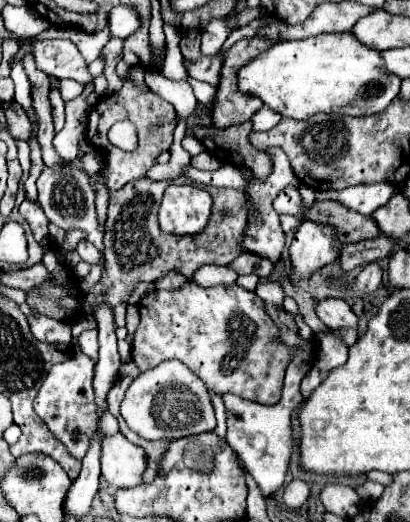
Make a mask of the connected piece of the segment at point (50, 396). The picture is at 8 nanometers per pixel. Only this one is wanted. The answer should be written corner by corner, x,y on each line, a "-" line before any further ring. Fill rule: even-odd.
84,352
74,354
72,358
52,366
48,372
38,396
34,400
36,414
46,422
46,426
54,432
54,436
64,442
68,452
82,460
88,450
88,440
96,430
96,406
92,394
92,376
94,376
94,360

